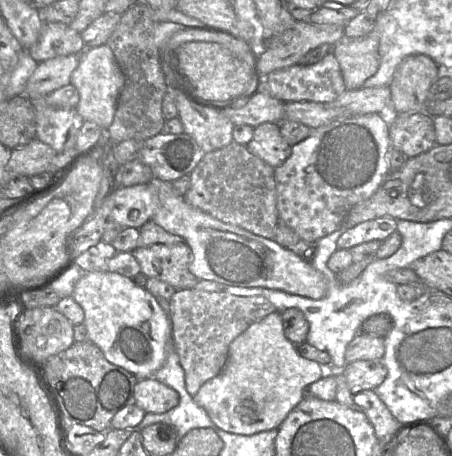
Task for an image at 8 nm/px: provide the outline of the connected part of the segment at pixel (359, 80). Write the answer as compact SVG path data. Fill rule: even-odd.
M376 26L361 38L344 36L333 46L332 52L341 68L347 90L362 88L380 65L379 34Z

